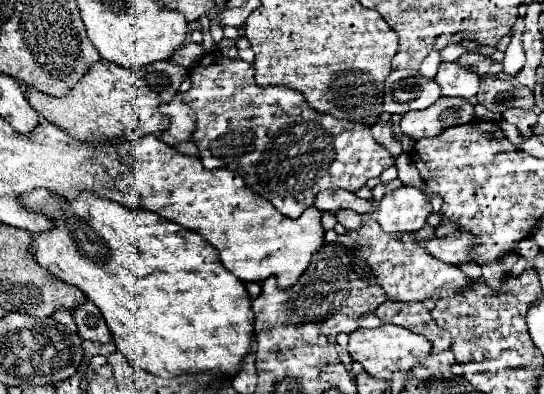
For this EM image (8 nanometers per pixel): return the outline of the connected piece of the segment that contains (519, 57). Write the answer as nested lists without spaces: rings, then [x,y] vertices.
[[[523,19],[517,21],[519,27],[515,27],[515,35],[511,37],[511,43],[505,51],[505,59],[503,59],[503,65],[505,65],[505,73],[507,75],[517,75],[521,71],[521,67],[525,65],[525,53],[523,53],[523,47],[521,47],[521,31],[523,31]]]

